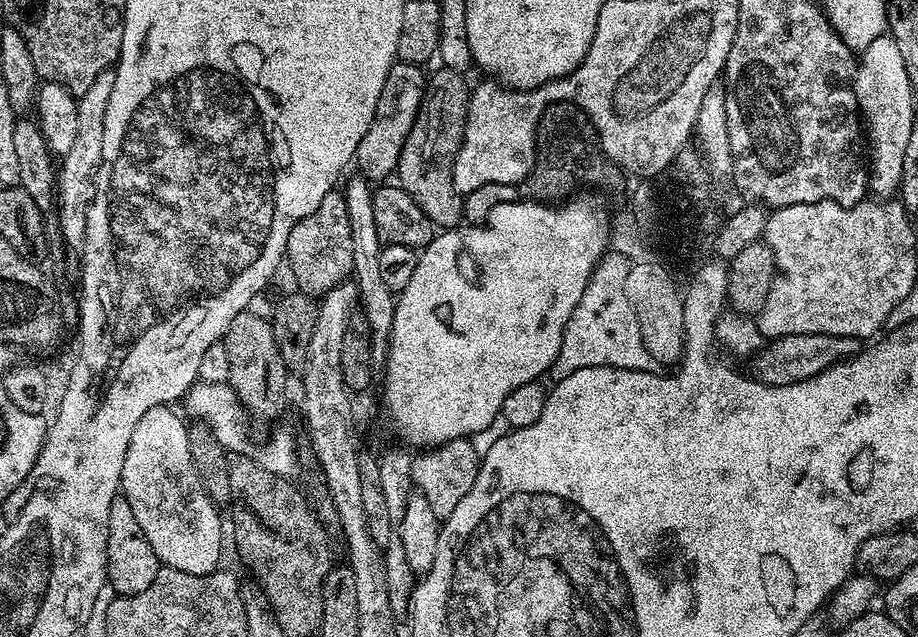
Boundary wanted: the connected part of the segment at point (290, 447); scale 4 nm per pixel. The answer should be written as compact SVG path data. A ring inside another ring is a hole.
M200 380L193 384L191 390L184 396L182 408L189 417L192 415L191 419L193 421L210 426L210 430L214 430L214 434L218 438L218 442L222 442L225 452L246 454L250 458L254 458L254 462L258 462L258 466L266 466L266 470L270 470L274 474L289 478L295 477L295 438L286 429L280 428L265 444L259 444L258 441L252 440L251 434L248 433L249 413L244 405L240 403L238 394L231 384L227 382L219 384L218 382Z

